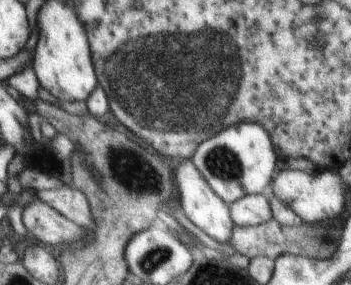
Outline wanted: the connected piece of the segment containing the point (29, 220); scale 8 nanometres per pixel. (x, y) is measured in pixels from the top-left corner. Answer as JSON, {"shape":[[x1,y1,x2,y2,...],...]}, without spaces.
{"shape":[[37,197,24,205,22,220,28,231,43,245,73,243,89,237,83,227,63,217,56,209]]}

